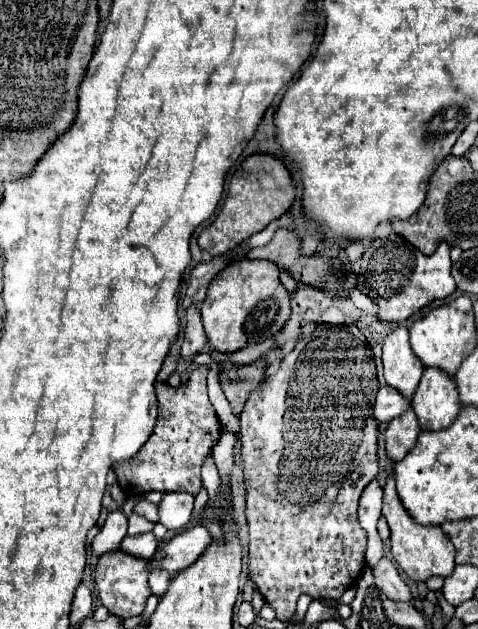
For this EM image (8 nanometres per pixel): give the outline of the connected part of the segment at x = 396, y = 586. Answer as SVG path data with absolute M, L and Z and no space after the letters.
M386 556L372 568L374 574L374 582L376 586L390 598L396 602L412 602L412 594L410 588L406 586L406 582L402 580L396 564L392 560L388 560Z

